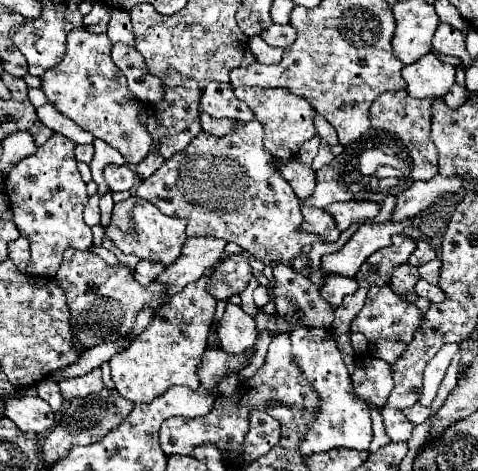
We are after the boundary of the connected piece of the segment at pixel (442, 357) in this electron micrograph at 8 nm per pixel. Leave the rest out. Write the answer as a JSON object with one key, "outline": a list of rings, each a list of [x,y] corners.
{"outline":[[[446,344],[442,346],[442,350],[426,364],[426,370],[424,370],[424,390],[422,390],[422,396],[420,396],[420,404],[424,406],[432,406],[432,400],[436,396],[436,390],[446,374],[446,368],[452,360],[452,356],[456,354],[458,350],[458,344]]]}

